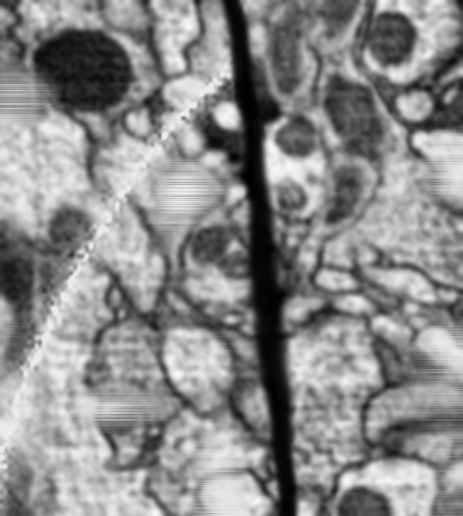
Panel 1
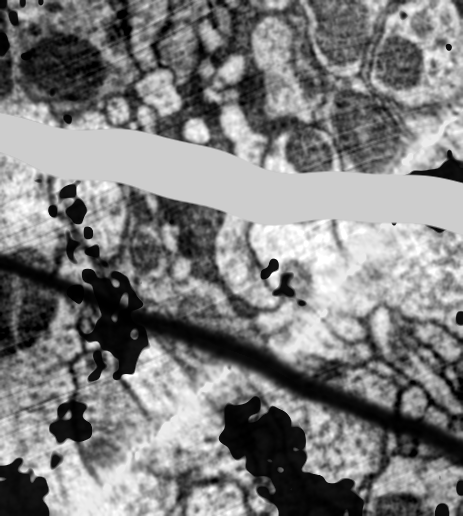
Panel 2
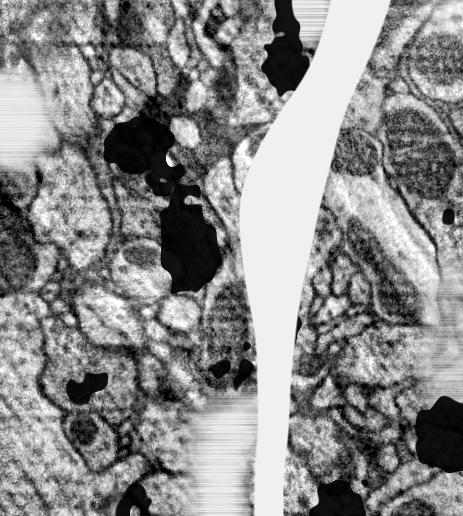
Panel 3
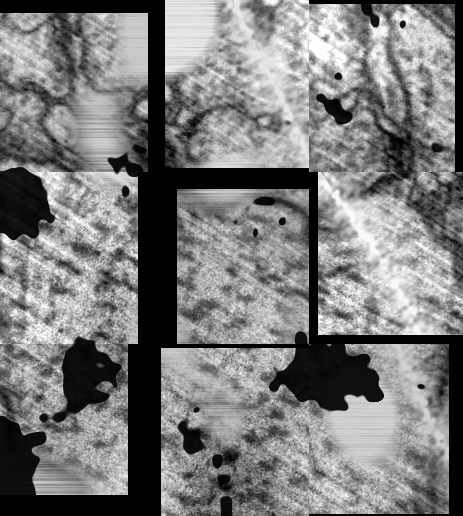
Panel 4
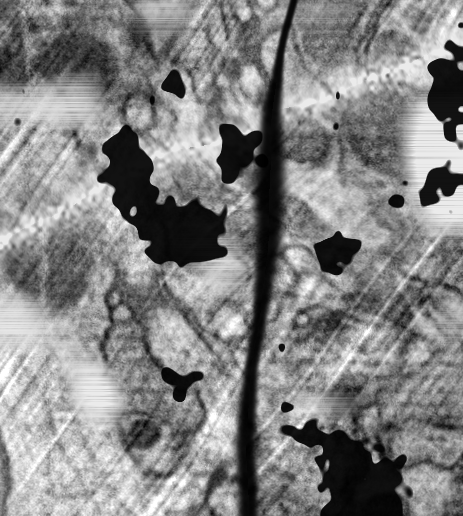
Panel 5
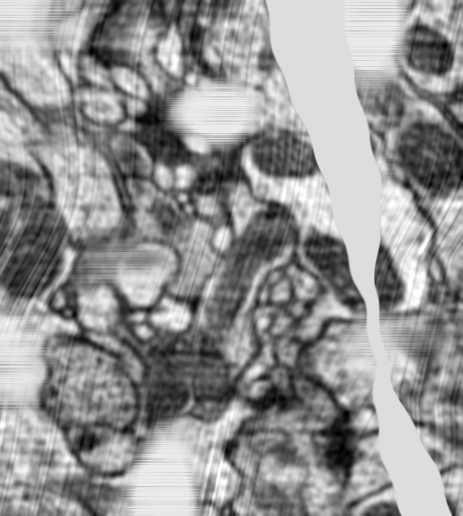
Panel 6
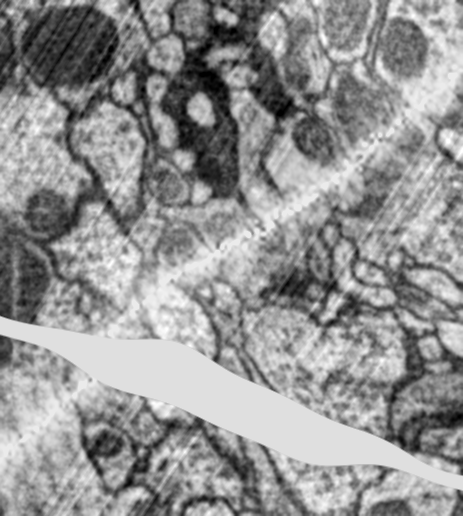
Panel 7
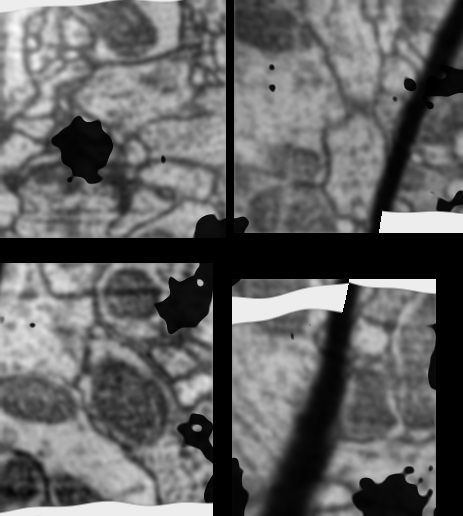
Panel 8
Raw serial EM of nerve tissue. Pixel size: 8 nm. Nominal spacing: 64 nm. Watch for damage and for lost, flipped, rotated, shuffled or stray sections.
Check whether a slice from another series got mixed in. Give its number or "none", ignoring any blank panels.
4

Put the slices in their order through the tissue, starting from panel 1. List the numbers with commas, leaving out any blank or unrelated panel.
1, 7, 2, 5, 3, 8, 6

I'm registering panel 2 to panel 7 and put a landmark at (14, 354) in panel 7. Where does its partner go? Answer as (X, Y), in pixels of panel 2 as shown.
(18, 359)

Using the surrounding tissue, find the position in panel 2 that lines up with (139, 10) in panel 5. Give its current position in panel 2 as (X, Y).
(120, 11)

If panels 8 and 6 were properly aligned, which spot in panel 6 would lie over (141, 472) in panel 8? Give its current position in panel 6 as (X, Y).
(424, 224)

